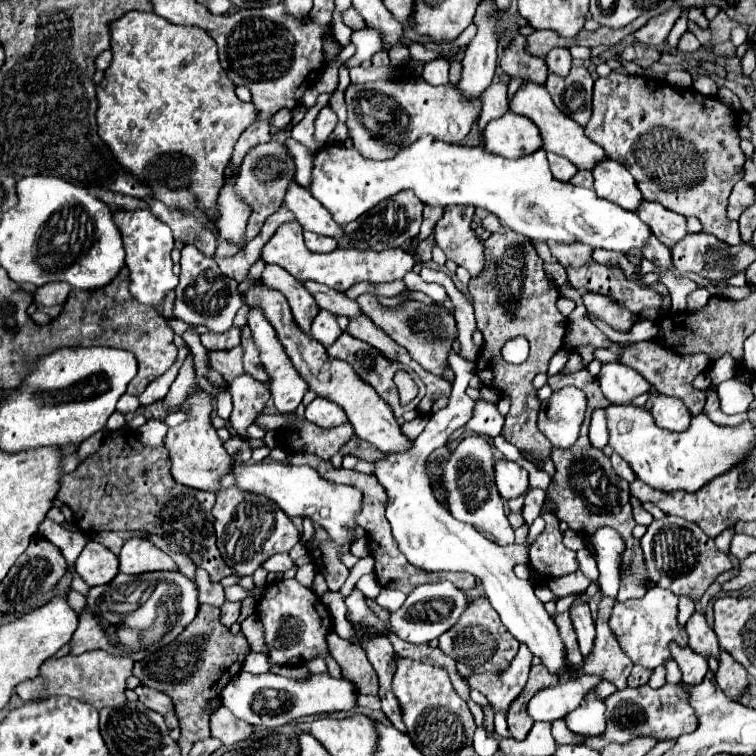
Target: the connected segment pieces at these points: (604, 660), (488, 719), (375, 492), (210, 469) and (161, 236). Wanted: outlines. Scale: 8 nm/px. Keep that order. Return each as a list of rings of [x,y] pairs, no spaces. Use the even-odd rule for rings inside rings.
[[[602,594],[602,600],[598,604],[598,618],[596,618],[596,632],[598,632],[596,644],[592,656],[584,660],[584,674],[600,674],[604,680],[616,684],[618,690],[624,690],[628,686],[626,680],[634,664],[616,644],[616,638],[608,628],[608,616],[612,612],[612,606],[614,600]]]
[[[488,704],[482,706],[482,710],[484,710],[484,728],[486,728],[486,734],[492,736],[492,738],[496,738],[500,742],[502,736],[496,734],[496,730],[494,730],[494,710]]]
[[[294,452],[288,456],[288,464],[292,466],[310,466],[314,468],[324,480],[330,480],[330,482],[336,482],[336,484],[348,484],[348,486],[354,486],[362,492],[362,510],[360,514],[356,516],[356,524],[362,526],[368,534],[368,548],[370,548],[370,556],[376,560],[376,566],[374,566],[374,574],[376,574],[376,580],[382,588],[392,588],[392,590],[402,590],[404,594],[410,594],[416,586],[420,584],[426,584],[426,582],[440,582],[440,580],[450,580],[456,588],[460,590],[470,590],[476,586],[476,576],[468,574],[468,572],[424,572],[420,568],[414,568],[412,564],[408,564],[408,560],[404,558],[404,554],[398,550],[398,544],[396,540],[392,538],[392,532],[390,532],[390,524],[384,516],[384,510],[386,510],[386,502],[388,502],[388,496],[386,496],[386,490],[384,486],[374,478],[374,476],[368,476],[368,474],[360,474],[360,472],[354,472],[354,470],[344,470],[344,468],[334,468],[328,460],[322,460],[320,456],[316,454],[308,454],[308,452]]]
[[[204,392],[192,394],[182,408],[190,418],[182,422],[180,426],[168,428],[164,444],[170,448],[170,458],[172,458],[172,476],[176,482],[196,488],[196,490],[206,490],[206,492],[218,492],[220,490],[220,478],[224,474],[232,472],[232,458],[222,446],[222,440],[216,434],[216,428],[210,424],[210,412],[212,412],[212,396]]]
[[[134,210],[134,212],[114,212],[114,222],[122,232],[126,264],[130,270],[130,292],[142,304],[156,304],[162,296],[178,286],[178,276],[172,272],[170,252],[174,248],[172,230],[168,224],[158,220],[150,210]]]

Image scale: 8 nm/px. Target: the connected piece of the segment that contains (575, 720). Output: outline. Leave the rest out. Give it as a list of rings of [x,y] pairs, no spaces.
[[[588,690],[582,704],[564,716],[564,722],[568,726],[568,730],[576,736],[580,736],[582,740],[590,738],[590,736],[600,736],[606,730],[606,704],[604,700],[596,694],[596,690]]]

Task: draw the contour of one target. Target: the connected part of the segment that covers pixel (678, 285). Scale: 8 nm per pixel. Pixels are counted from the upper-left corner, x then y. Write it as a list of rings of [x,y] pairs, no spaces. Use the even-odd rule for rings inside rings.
[[[658,270],[658,274],[662,276],[662,284],[666,284],[670,296],[672,296],[670,312],[684,312],[690,292],[698,290],[700,286],[704,286],[704,284],[696,284],[690,278],[676,278],[672,270]]]

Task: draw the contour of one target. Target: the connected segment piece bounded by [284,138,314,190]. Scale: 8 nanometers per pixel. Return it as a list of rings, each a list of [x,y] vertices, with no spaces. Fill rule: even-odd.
[[[288,138],[284,144],[286,144],[286,148],[288,148],[288,152],[290,152],[290,156],[294,158],[294,164],[296,164],[296,184],[310,190],[314,158],[308,154],[308,150],[300,142],[296,142],[292,138]]]

